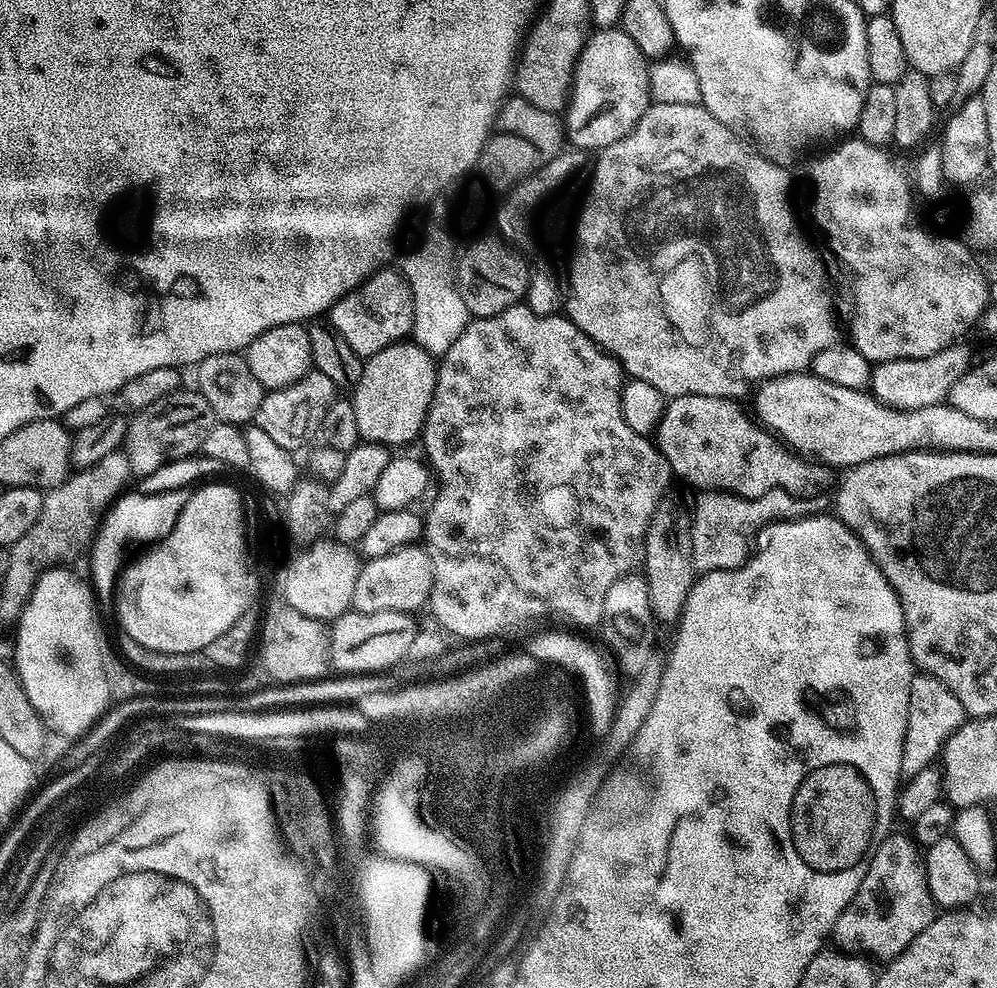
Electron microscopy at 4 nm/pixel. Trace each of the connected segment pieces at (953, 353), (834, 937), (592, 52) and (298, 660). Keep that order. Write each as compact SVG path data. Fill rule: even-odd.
M955 342L943 348L938 354L930 354L930 358L887 360L884 364L875 365L872 370L872 378L870 381L871 395L875 396L885 407L897 408L902 412L909 412L910 410L918 410L926 406L945 403L952 395L954 382L958 382L958 378L962 378L962 374L967 372L970 367L968 352L960 345L961 343Z
M890 834L882 846L874 850L874 858L870 858L870 866L866 870L866 878L862 878L862 886L858 886L858 894L854 894L850 906L842 910L834 926L830 940L839 951L849 954L861 952L873 961L893 960L938 915L938 905L932 901L926 882L921 851L909 835L896 835Z
M617 26L593 31L576 60L572 90L562 112L567 143L581 150L599 150L626 135L648 109L649 67L642 50L623 28Z
M277 602L268 613L263 613L262 623L258 628L260 653L268 660L268 667L273 675L278 675L284 684L315 682L329 671L328 632L323 620L306 618L298 614L289 604Z

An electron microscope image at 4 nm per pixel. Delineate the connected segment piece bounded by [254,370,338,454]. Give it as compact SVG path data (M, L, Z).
M313 370L302 378L298 378L298 382L290 386L265 391L262 406L258 406L254 424L255 427L261 428L271 440L278 442L278 446L296 454L311 436L315 437L319 433L326 410L330 410L330 406L337 399L336 384L330 382L326 374Z

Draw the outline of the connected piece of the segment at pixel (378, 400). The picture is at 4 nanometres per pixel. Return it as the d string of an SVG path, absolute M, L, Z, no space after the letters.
M415 342L391 344L386 346L386 350L378 350L378 354L367 357L362 374L350 392L361 441L393 446L392 444L408 444L415 436L417 439L424 431L424 419L432 405L437 367L432 353Z

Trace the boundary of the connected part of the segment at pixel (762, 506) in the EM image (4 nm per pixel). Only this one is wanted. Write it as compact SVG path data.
M779 488L762 494L762 498L731 496L729 492L701 491L696 509L691 509L692 537L694 538L694 566L697 573L714 570L730 570L748 561L754 537L765 524L774 520L796 520L799 516L811 516L825 511L823 495L796 496Z

